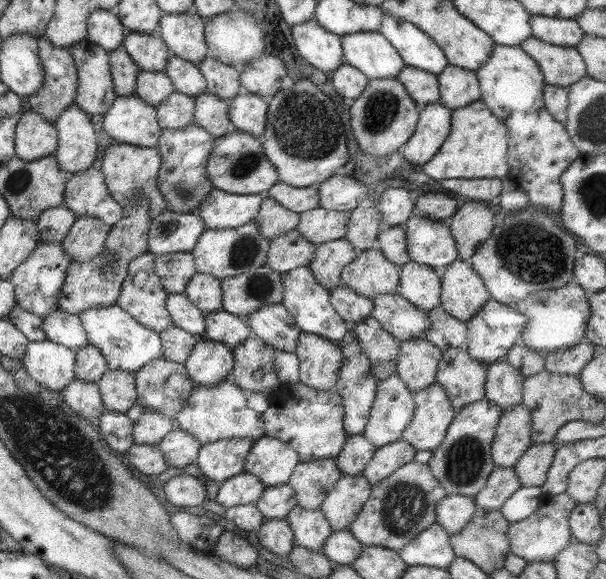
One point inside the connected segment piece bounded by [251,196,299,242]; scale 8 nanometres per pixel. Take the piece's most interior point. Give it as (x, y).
(272, 220)

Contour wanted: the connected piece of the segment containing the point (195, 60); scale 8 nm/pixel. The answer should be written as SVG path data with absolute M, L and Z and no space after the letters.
M162 14L156 35L166 44L169 53L197 65L209 55L204 39L204 20L196 14Z

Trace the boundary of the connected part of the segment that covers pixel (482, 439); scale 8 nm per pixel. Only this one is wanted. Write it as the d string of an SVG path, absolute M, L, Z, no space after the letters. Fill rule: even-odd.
M485 398L466 404L454 413L443 440L432 451L426 464L447 496L459 494L473 497L485 486L489 473L495 468L490 446L501 415L502 412Z

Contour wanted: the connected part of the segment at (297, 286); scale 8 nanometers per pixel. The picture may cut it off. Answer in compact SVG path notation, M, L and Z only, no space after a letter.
M308 266L293 268L283 274L281 306L293 316L301 332L325 337L334 345L341 345L347 332L347 324L333 311L329 303L329 291L323 288L312 275Z

